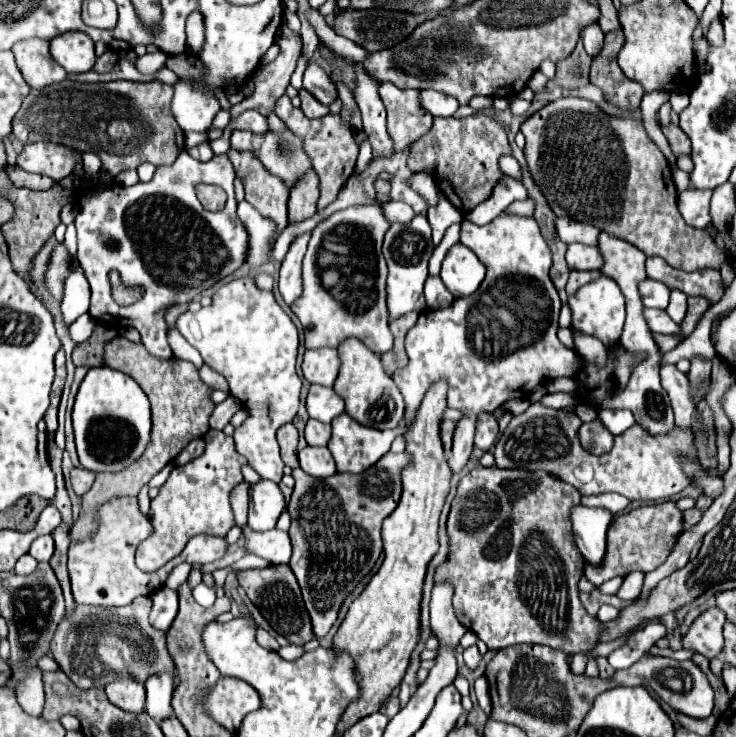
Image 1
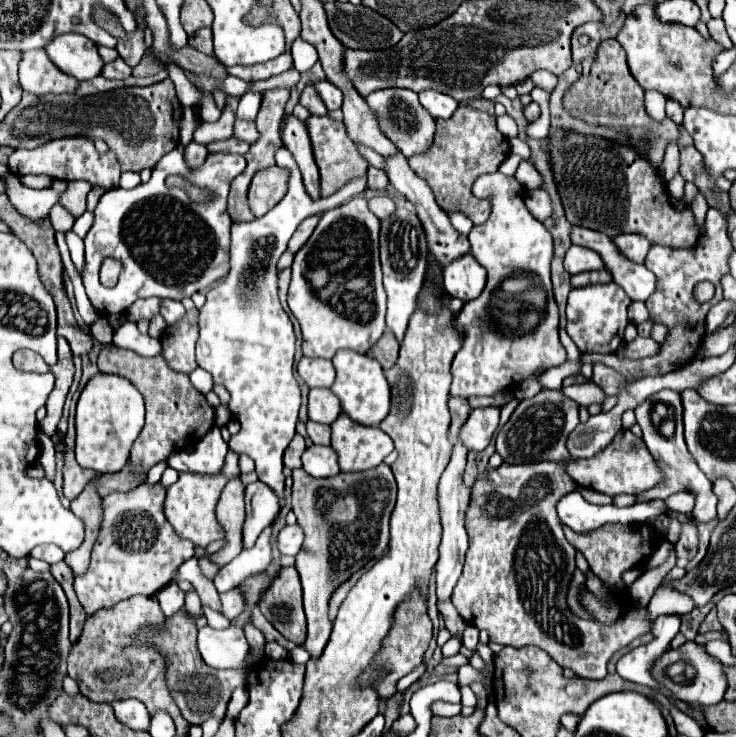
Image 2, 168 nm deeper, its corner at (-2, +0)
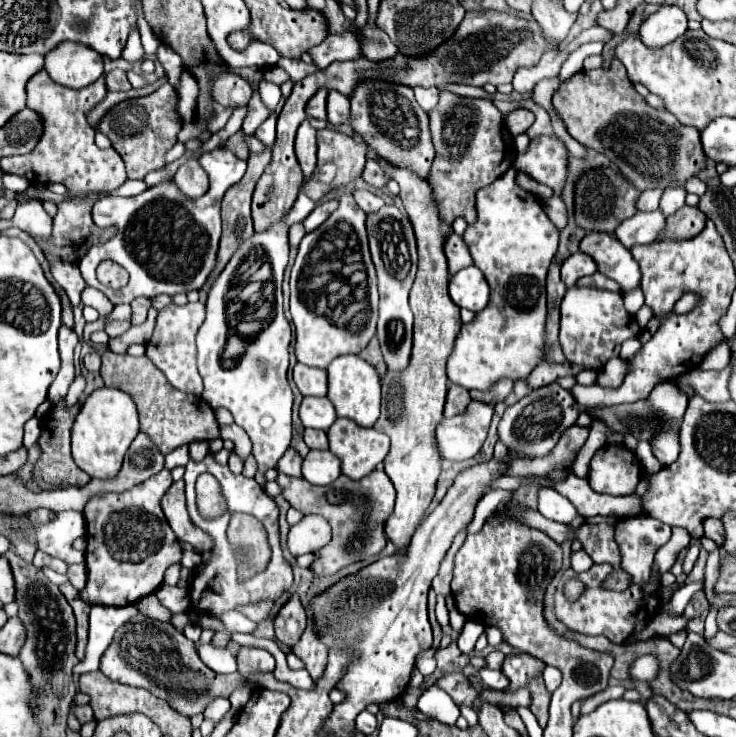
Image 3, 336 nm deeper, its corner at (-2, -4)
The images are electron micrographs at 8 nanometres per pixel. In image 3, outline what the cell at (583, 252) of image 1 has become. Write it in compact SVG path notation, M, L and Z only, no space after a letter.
M584 252L572 254L572 256L566 258L564 264L562 264L562 280L564 280L564 284L566 284L568 288L574 286L578 278L590 276L590 274L594 274L594 272L596 272L594 260L592 260L588 254L584 254Z

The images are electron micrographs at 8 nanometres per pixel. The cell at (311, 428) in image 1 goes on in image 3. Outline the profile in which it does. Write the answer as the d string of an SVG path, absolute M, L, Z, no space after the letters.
M306 428L304 430L304 442L306 442L308 448L318 448L318 450L326 450L328 448L328 436L322 430Z

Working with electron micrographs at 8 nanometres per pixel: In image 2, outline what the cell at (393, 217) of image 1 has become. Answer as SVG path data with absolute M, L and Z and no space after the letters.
M376 196L376 198L370 198L368 204L370 204L370 210L372 210L380 220L392 216L394 210L396 210L394 200L392 200L390 196Z

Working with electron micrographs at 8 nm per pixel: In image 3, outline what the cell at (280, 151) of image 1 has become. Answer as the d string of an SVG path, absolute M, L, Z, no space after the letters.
M256 90L256 92L252 94L250 104L248 104L248 114L246 114L246 118L244 118L242 130L252 136L252 134L256 132L256 128L258 128L268 116L270 116L270 108L260 100L260 94L258 94L258 90Z

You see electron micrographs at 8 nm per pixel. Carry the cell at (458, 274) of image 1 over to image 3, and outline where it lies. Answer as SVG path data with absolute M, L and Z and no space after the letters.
M468 266L450 278L450 298L460 308L480 312L488 304L490 288L482 272L476 266Z

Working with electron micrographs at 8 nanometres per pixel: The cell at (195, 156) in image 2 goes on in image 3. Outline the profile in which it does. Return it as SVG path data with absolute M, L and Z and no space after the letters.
M188 160L184 166L180 166L178 172L174 174L174 184L188 198L198 198L208 188L206 172L202 172L202 166L198 164L198 160Z

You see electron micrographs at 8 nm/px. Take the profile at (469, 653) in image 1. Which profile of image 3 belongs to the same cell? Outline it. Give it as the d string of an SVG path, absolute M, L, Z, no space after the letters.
M468 620L468 622L464 624L464 630L460 632L460 636L458 636L458 640L456 640L460 652L466 654L466 652L474 650L474 644L476 644L476 640L478 640L478 636L480 636L482 632L484 632L484 626L482 626L480 622Z

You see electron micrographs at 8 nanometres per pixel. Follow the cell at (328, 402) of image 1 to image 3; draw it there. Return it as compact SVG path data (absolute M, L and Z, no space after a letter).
M304 398L300 404L300 420L304 428L316 428L316 430L328 430L334 420L336 420L336 412L334 406L330 404L330 400L324 398Z

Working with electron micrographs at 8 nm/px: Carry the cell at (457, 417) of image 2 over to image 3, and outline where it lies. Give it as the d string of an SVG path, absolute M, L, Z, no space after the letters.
M450 384L448 396L446 396L446 406L444 406L444 416L450 418L450 416L456 416L456 414L464 412L468 402L470 402L468 390L458 386L458 384Z

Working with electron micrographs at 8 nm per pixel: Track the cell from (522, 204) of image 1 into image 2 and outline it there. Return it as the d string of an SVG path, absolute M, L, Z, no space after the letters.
M542 188L528 190L524 202L526 202L526 208L528 208L540 222L546 220L546 218L552 214L552 202L550 202L550 196L548 196L546 190L542 190Z

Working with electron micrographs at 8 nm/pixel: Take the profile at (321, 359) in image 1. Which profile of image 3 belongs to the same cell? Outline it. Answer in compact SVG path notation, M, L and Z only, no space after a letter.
M296 364L294 366L294 382L302 396L326 396L326 388L328 388L326 370Z

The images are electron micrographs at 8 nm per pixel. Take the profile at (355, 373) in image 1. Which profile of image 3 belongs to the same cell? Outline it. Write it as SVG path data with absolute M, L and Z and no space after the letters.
M340 356L328 368L328 400L334 404L338 418L350 418L358 426L374 426L380 416L380 378L378 372L360 356Z

